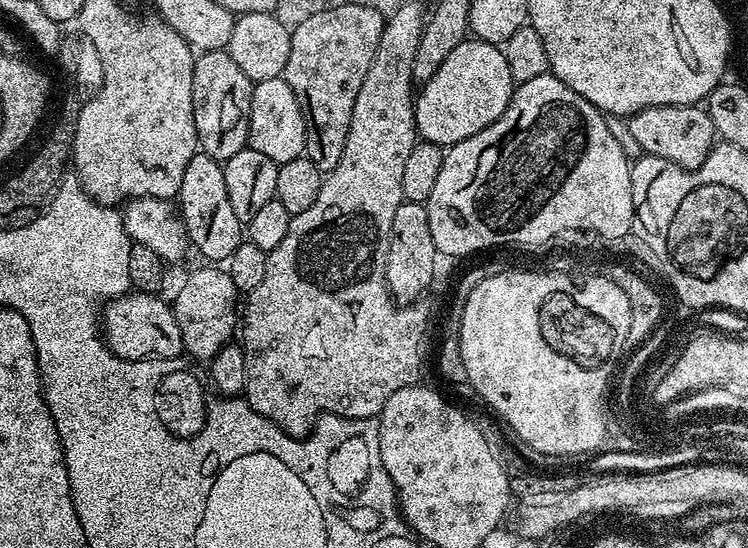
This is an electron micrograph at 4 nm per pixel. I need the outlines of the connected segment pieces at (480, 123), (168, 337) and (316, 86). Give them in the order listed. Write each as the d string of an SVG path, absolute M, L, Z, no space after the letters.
M469 38L464 40L458 46L454 46L454 50L450 50L450 54L446 57L446 62L442 62L442 66L438 66L438 71L434 73L434 78L430 78L419 89L418 95L415 97L416 102L416 131L420 140L429 140L431 144L439 144L441 146L451 146L462 142L466 138L470 138L474 134L478 134L478 130L486 130L486 126L490 126L500 115L506 110L506 106L510 102L514 91L514 85L510 78L510 66L506 66L506 58L503 51L495 44L488 44L485 40L477 40Z
M129 290L103 309L102 335L115 356L124 360L176 360L185 351L173 305L151 292Z
M344 2L337 8L311 15L291 29L292 45L282 79L294 90L304 115L305 153L322 173L332 172L342 158L342 150L346 150L354 102L362 82L366 82L366 70L374 62L385 19L370 6Z

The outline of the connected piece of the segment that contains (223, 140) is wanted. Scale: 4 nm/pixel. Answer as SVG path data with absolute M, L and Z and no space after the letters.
M228 50L200 52L194 66L192 105L194 126L199 151L218 161L229 160L248 144L250 126L250 102L252 101L250 78L242 72Z

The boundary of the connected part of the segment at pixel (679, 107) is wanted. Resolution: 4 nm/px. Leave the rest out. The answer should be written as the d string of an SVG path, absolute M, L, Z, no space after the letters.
M671 104L670 106L658 106L657 108L643 108L633 116L627 117L630 134L634 134L635 141L641 147L644 154L666 158L666 162L674 162L679 168L697 168L706 162L706 158L712 153L718 140L718 133L714 122L703 107L695 104Z

